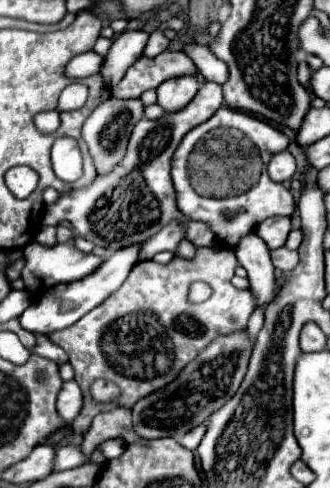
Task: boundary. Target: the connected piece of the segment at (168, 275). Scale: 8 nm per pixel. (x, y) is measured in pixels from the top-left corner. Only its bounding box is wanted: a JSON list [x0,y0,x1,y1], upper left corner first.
[46,247,254,435]

